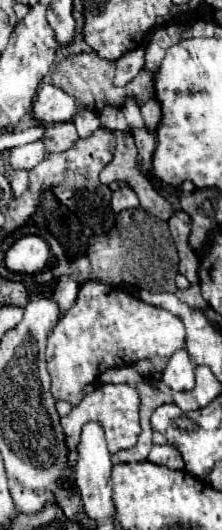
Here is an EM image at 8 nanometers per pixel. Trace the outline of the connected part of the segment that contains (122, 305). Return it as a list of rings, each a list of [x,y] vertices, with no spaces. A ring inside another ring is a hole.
[[[90,280],[80,286],[76,304],[58,320],[48,336],[46,362],[52,378],[52,396],[76,406],[84,386],[92,384],[106,368],[134,364],[148,358],[160,374],[170,356],[184,348],[184,324],[164,308],[150,306],[118,288]]]

